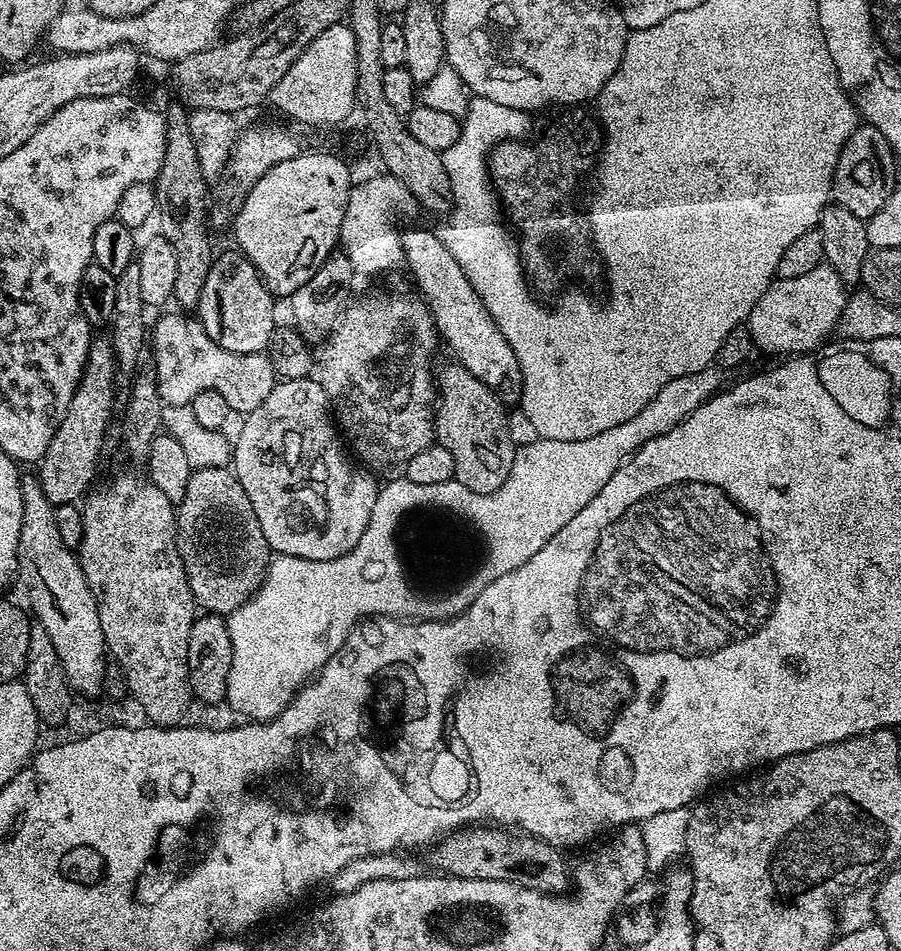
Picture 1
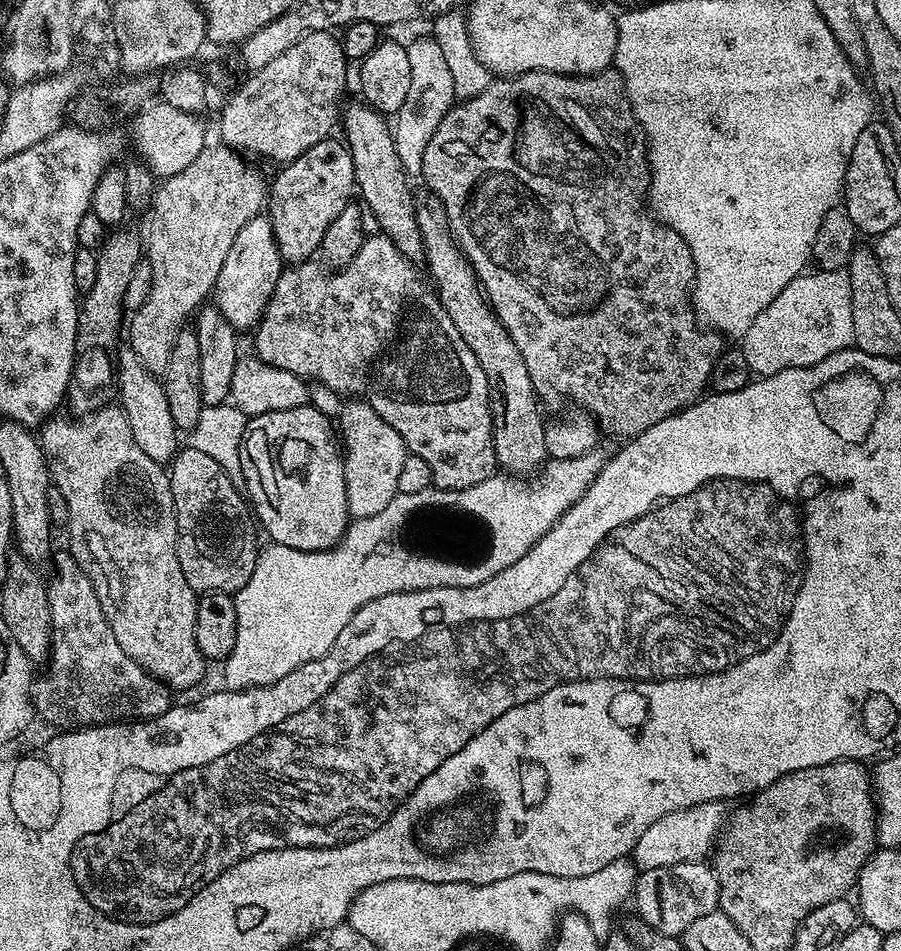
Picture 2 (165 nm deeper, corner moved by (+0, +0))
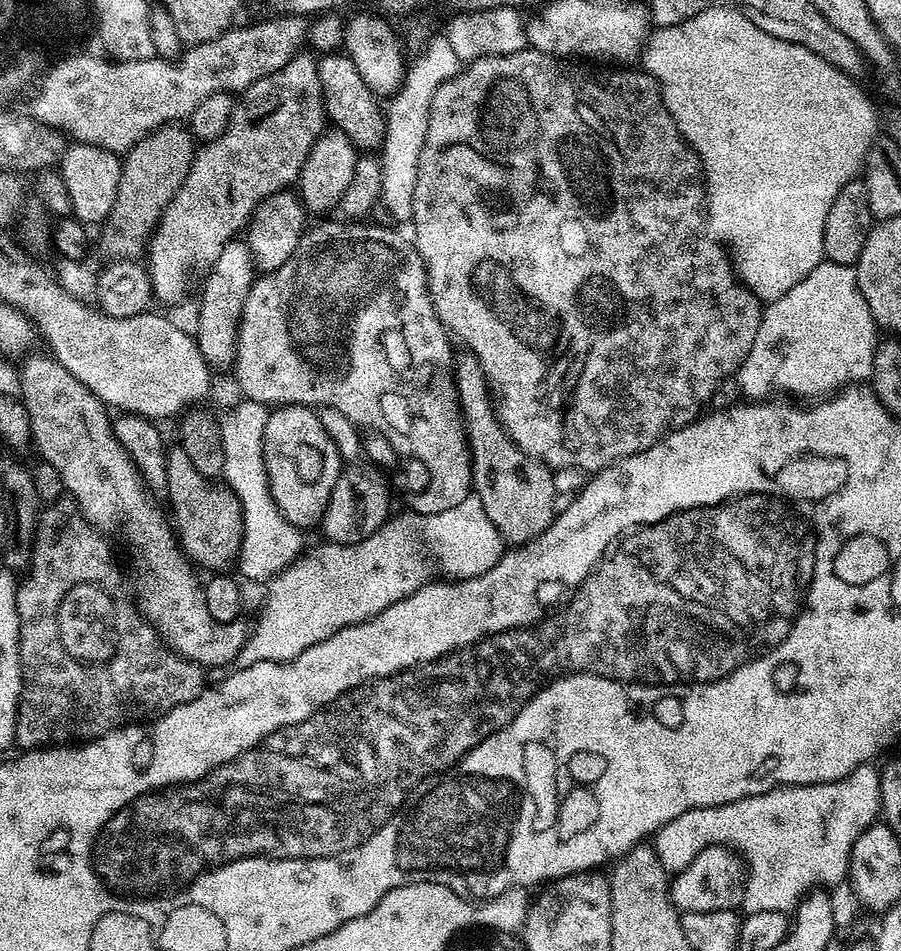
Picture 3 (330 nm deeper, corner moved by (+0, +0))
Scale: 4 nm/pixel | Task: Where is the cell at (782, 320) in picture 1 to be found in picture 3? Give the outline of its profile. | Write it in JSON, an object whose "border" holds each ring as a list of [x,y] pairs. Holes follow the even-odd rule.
{"border":[[[824,260],[782,298],[767,301],[754,346],[738,373],[741,393],[752,402],[779,397],[779,392],[789,392],[792,398],[827,398],[845,386],[859,385],[872,374],[876,333],[876,320],[858,288],[855,267]]]}

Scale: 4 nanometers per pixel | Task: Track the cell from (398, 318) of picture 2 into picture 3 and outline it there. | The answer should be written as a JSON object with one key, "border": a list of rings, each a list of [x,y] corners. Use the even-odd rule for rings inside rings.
{"border":[[[343,222],[344,224],[320,224],[317,228],[309,227],[304,235],[300,237],[300,245],[294,250],[294,254],[290,254],[290,258],[286,258],[286,262],[282,262],[282,266],[278,266],[278,270],[263,273],[259,278],[253,279],[252,288],[246,294],[244,305],[242,306],[242,314],[240,315],[240,328],[236,331],[236,359],[234,361],[234,373],[236,372],[236,384],[240,387],[240,396],[245,400],[253,400],[259,404],[269,406],[283,406],[285,404],[302,404],[305,406],[315,406],[317,409],[333,408],[342,414],[346,414],[346,418],[350,418],[361,429],[371,429],[373,432],[382,434],[386,438],[390,438],[390,446],[394,446],[394,450],[400,453],[404,458],[418,458],[418,462],[423,462],[430,470],[430,486],[426,486],[426,490],[422,490],[417,496],[408,496],[406,502],[407,507],[418,514],[438,514],[442,510],[451,510],[452,507],[458,506],[458,502],[466,502],[466,498],[473,495],[472,487],[472,452],[468,449],[468,434],[464,431],[464,421],[460,410],[460,402],[456,394],[456,382],[454,379],[454,351],[448,342],[450,341],[449,333],[446,331],[440,319],[436,317],[436,311],[432,305],[432,299],[428,293],[428,275],[424,269],[422,258],[417,254],[415,247],[403,244],[394,233],[388,228],[367,228],[364,222]]]}

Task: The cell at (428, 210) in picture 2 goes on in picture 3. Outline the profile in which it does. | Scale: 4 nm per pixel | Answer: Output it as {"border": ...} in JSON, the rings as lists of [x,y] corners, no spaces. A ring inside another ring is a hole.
{"border":[[[464,350],[455,357],[456,394],[468,434],[468,449],[472,452],[472,487],[482,502],[482,508],[501,536],[526,534],[526,526],[549,527],[558,512],[553,469],[532,456],[527,456],[509,438],[496,416],[493,397],[482,366],[471,352]]]}

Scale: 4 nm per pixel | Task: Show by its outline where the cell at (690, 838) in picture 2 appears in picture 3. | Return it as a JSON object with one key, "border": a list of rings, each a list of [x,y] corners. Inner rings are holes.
{"border":[[[863,764],[862,766],[858,766],[858,770],[846,774],[846,778],[838,778],[834,782],[822,782],[821,784],[783,784],[782,787],[770,790],[766,794],[743,796],[740,800],[735,800],[722,806],[710,806],[709,808],[690,810],[686,814],[678,814],[678,818],[674,818],[674,822],[666,822],[666,826],[662,826],[655,832],[654,847],[660,859],[661,866],[669,874],[686,870],[686,866],[690,866],[690,862],[694,862],[694,858],[698,854],[702,854],[702,850],[706,850],[710,846],[731,848],[733,852],[739,854],[745,861],[752,860],[752,868],[750,864],[750,875],[744,881],[743,907],[746,906],[749,913],[756,911],[780,911],[788,914],[797,908],[801,900],[809,892],[819,889],[821,886],[828,886],[824,884],[840,884],[848,880],[848,859],[852,857],[852,847],[858,842],[858,838],[867,828],[877,823],[880,815],[880,772],[872,764]]]}

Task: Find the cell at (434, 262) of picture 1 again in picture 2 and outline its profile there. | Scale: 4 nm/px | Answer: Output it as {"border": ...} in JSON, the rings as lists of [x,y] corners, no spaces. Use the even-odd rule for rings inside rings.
{"border":[[[363,102],[352,104],[345,112],[344,109],[342,112],[342,128],[344,124],[345,136],[343,136],[343,139],[348,145],[348,152],[352,155],[352,161],[354,162],[356,188],[358,189],[358,196],[361,196],[359,199],[374,214],[379,231],[391,238],[394,246],[398,246],[398,250],[404,257],[413,262],[420,262],[424,258],[424,243],[416,221],[417,197],[412,196],[412,188],[408,185],[410,175],[403,168],[402,159],[398,156],[398,149],[393,136],[393,125],[389,121],[387,124],[384,120],[387,119],[381,113],[374,111],[369,104]]]}

